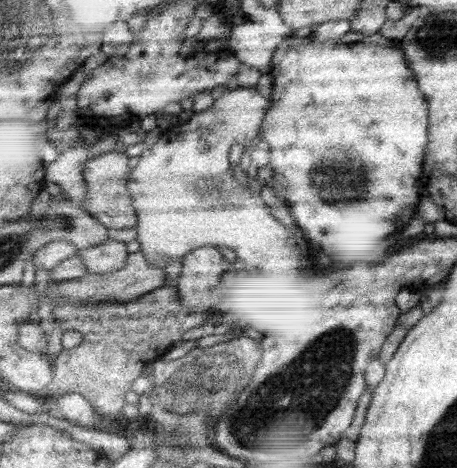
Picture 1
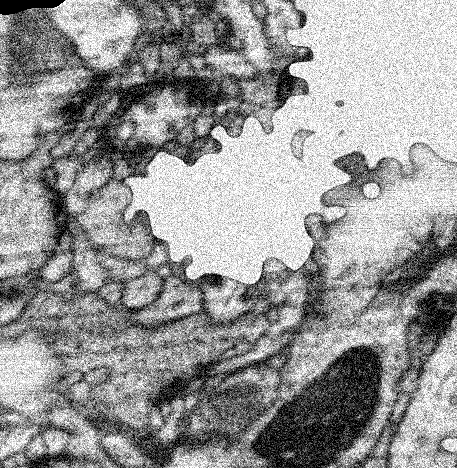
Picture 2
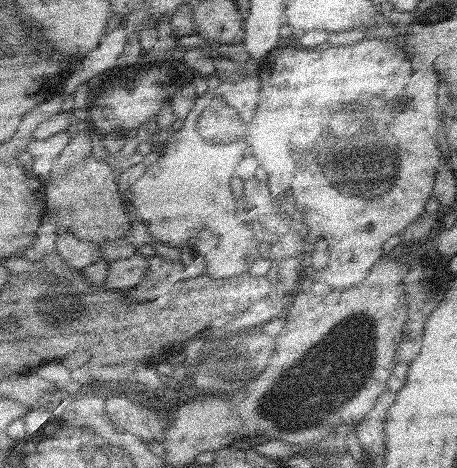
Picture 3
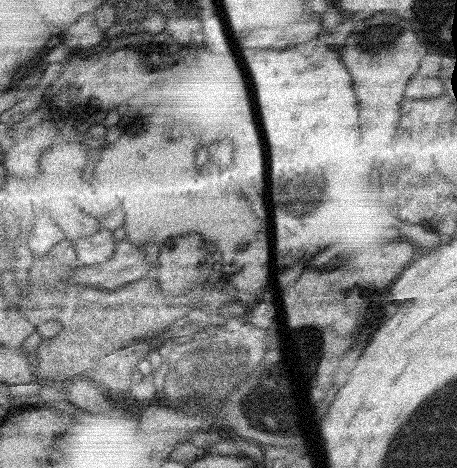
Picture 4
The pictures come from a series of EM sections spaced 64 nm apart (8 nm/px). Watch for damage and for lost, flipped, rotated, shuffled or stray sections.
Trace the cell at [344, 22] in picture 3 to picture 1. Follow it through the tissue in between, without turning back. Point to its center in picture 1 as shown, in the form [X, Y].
[307, 3]

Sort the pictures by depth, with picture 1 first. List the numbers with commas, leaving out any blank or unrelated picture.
1, 4, 2, 3

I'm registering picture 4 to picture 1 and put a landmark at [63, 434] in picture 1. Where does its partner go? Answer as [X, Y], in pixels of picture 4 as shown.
[65, 418]

